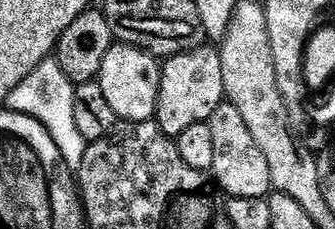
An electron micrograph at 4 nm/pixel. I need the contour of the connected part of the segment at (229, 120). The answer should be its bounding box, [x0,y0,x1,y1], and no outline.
[209,102,273,200]

